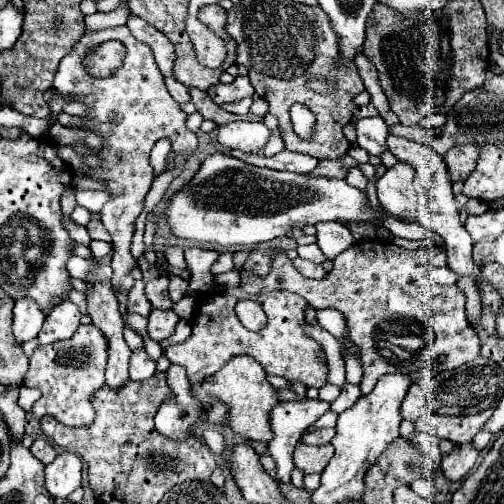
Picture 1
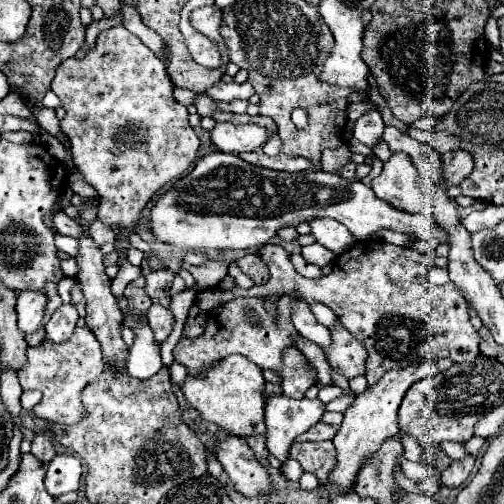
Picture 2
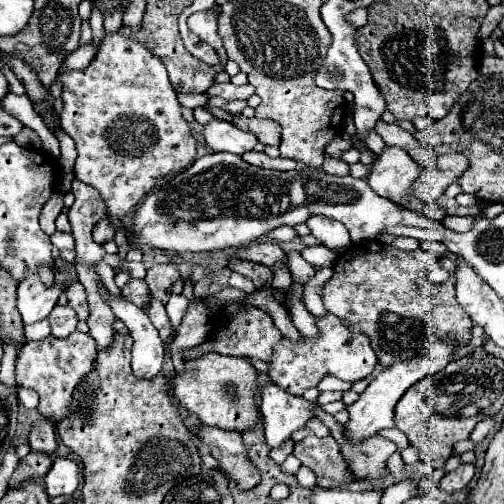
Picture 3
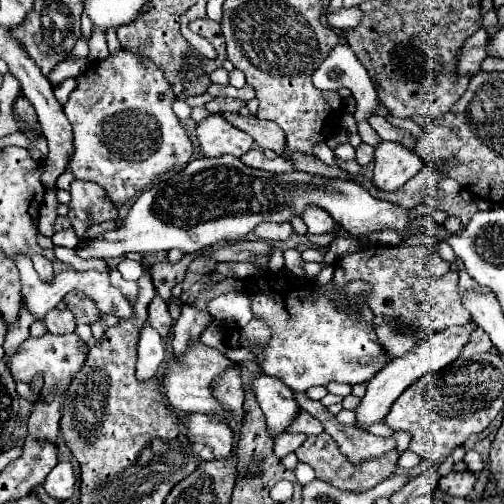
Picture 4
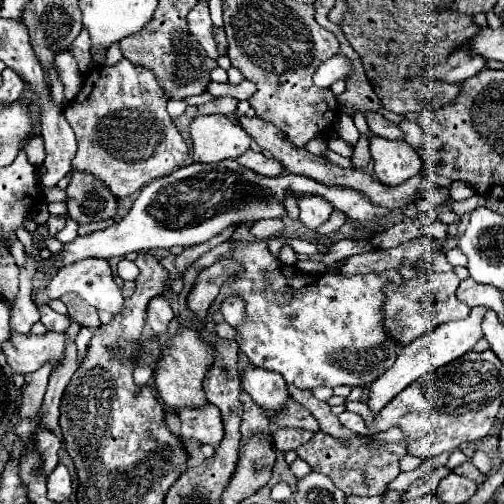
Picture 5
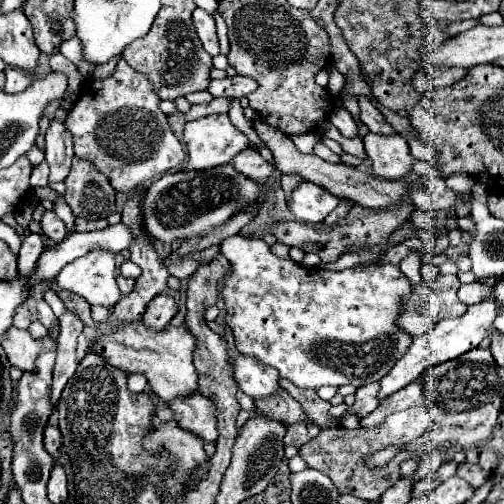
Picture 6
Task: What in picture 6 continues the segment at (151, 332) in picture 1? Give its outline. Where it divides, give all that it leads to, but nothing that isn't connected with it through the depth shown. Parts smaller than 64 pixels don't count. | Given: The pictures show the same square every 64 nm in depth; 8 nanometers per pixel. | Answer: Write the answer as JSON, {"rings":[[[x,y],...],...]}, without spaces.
{"rings":[[[158,294],[154,300],[150,300],[142,320],[144,324],[148,324],[150,328],[156,328],[156,330],[162,330],[164,326],[170,324],[170,320],[174,318],[174,314],[178,312],[176,308],[176,302],[172,296],[164,296],[164,294]]]}

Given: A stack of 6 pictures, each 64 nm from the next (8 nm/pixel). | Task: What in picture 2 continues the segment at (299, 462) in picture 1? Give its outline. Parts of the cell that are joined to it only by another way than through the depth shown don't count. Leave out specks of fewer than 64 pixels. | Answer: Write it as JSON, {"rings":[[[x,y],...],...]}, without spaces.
{"rings":[[[332,440],[294,442],[290,448],[290,458],[298,460],[306,472],[316,474],[320,484],[326,484],[330,472],[336,466],[336,448]]]}

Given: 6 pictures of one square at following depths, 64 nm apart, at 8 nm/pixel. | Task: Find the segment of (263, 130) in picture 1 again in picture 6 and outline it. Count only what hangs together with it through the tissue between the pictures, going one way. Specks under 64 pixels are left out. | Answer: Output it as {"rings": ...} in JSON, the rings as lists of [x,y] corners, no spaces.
{"rings":[[[214,114],[214,116],[198,118],[196,122],[186,122],[182,142],[186,144],[186,152],[188,152],[188,164],[184,164],[180,168],[182,172],[208,170],[208,168],[228,164],[232,160],[232,156],[236,156],[236,152],[248,148],[248,144],[250,144],[248,138],[230,122],[228,114]]]}

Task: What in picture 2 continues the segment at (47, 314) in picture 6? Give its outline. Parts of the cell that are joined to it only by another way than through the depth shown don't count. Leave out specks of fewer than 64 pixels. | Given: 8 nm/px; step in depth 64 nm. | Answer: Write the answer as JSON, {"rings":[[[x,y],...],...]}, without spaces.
{"rings":[[[62,304],[56,308],[52,318],[46,324],[46,338],[52,342],[64,342],[68,336],[72,336],[78,322],[78,312],[72,304]]]}

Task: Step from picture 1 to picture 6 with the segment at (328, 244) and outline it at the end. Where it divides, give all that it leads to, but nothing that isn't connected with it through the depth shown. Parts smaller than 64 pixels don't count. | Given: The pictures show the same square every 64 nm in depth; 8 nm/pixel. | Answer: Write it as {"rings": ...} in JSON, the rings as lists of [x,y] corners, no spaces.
{"rings":[[[300,180],[300,184],[292,190],[292,198],[288,202],[288,210],[294,214],[294,218],[306,222],[306,224],[322,224],[322,220],[338,206],[340,198],[330,194],[326,188]]]}

